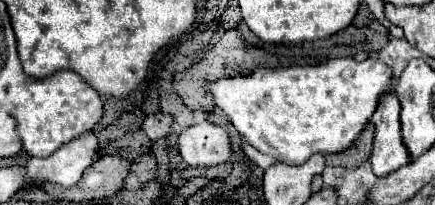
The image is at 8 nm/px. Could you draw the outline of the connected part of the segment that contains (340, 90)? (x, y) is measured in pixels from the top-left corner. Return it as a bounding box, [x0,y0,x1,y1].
[208,57,392,165]

